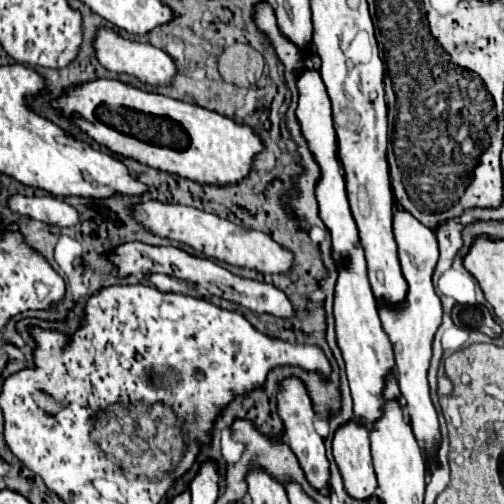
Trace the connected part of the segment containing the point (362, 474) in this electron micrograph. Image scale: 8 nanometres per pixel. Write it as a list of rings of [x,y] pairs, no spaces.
[[[347,420],[333,436],[333,458],[345,482],[345,490],[353,498],[375,496],[377,480],[369,454],[369,436],[363,424]]]

